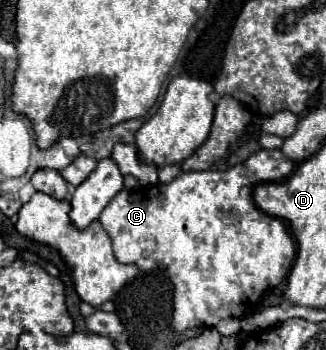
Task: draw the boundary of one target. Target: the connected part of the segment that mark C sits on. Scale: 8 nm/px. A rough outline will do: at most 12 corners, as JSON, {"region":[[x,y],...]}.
{"region":[[228,171],[124,189],[100,223],[116,259],[174,285],[172,327],[244,317],[292,267],[258,183]]}

